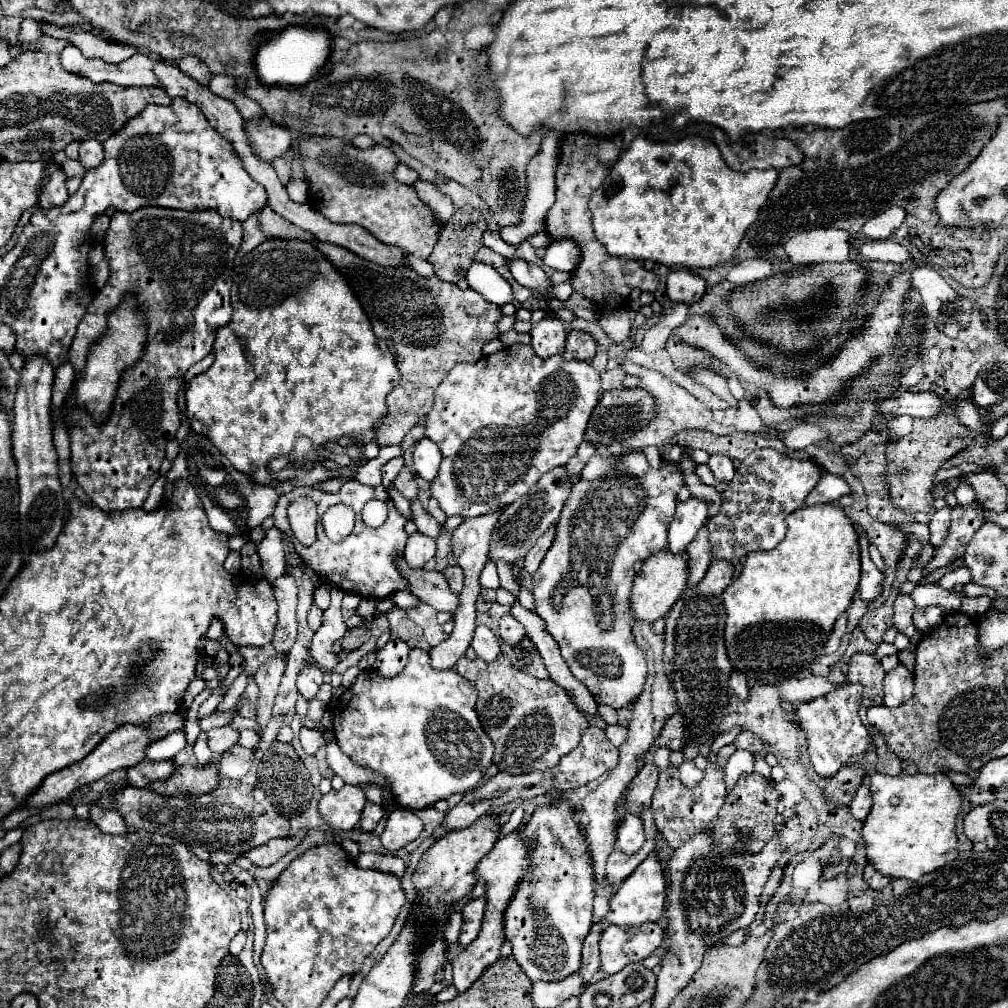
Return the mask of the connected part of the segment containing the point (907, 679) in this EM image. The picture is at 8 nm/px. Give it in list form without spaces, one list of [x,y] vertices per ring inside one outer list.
[[[898,664],[894,670],[886,672],[884,680],[884,704],[886,706],[900,706],[912,696],[912,672]]]

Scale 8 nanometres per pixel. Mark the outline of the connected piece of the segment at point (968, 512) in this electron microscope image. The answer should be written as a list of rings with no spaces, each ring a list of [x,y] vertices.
[[[972,502],[966,508],[952,508],[952,524],[950,532],[944,538],[944,544],[940,548],[934,548],[932,560],[922,568],[922,574],[932,574],[938,568],[944,568],[958,558],[964,556],[964,550],[968,546],[968,540],[974,536],[974,532],[982,526],[982,506],[978,502]]]

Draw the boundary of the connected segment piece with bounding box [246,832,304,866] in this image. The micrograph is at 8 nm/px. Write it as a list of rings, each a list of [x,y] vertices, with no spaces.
[[[304,832],[290,836],[290,838],[282,838],[282,840],[270,840],[268,844],[252,848],[246,854],[246,858],[250,862],[254,862],[256,866],[272,866],[274,862],[284,858],[288,852],[292,852],[302,842],[302,838],[304,838]]]

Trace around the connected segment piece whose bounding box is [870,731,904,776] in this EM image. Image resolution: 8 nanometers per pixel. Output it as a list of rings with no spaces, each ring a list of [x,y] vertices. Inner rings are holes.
[[[870,731],[873,744],[876,746],[876,754],[878,754],[878,760],[876,760],[876,772],[880,774],[890,774],[890,776],[898,776],[902,774],[902,760],[888,748],[886,740],[883,734],[879,731]]]

